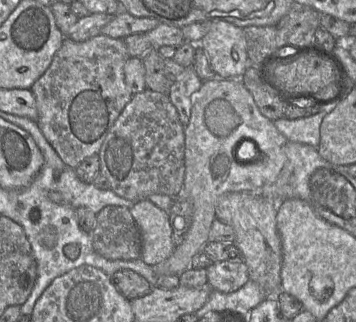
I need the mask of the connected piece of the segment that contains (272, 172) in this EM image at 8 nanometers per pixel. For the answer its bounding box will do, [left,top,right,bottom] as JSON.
[152,79,288,278]

